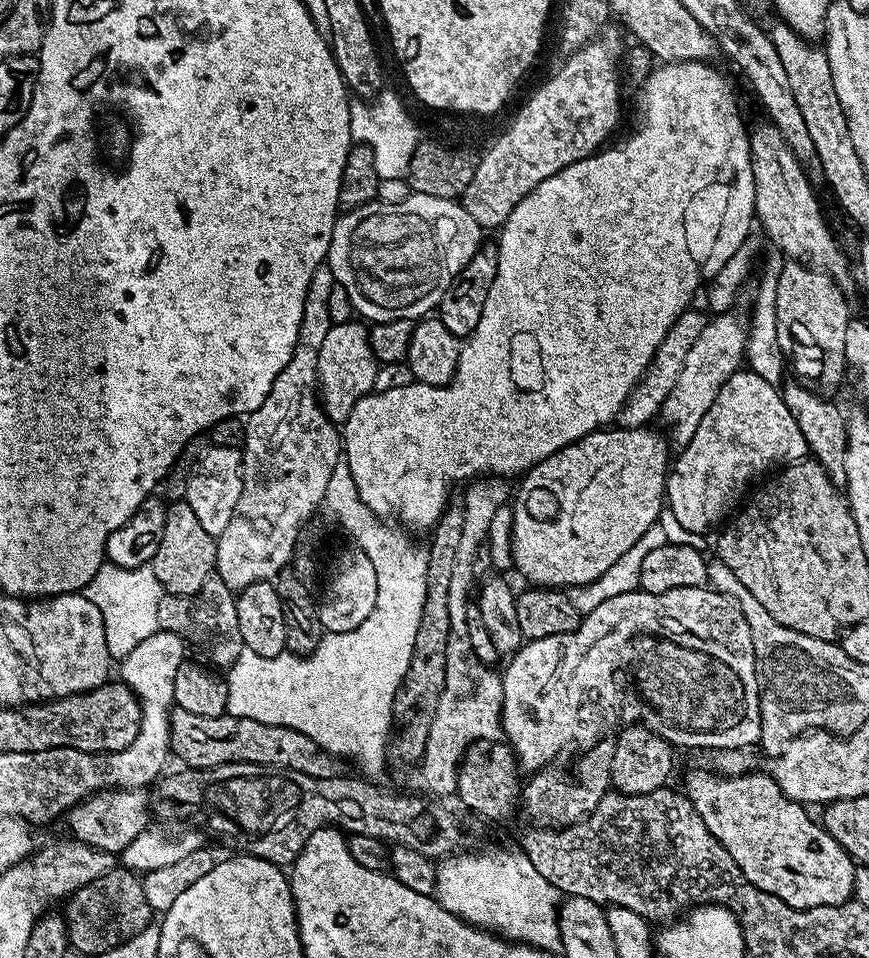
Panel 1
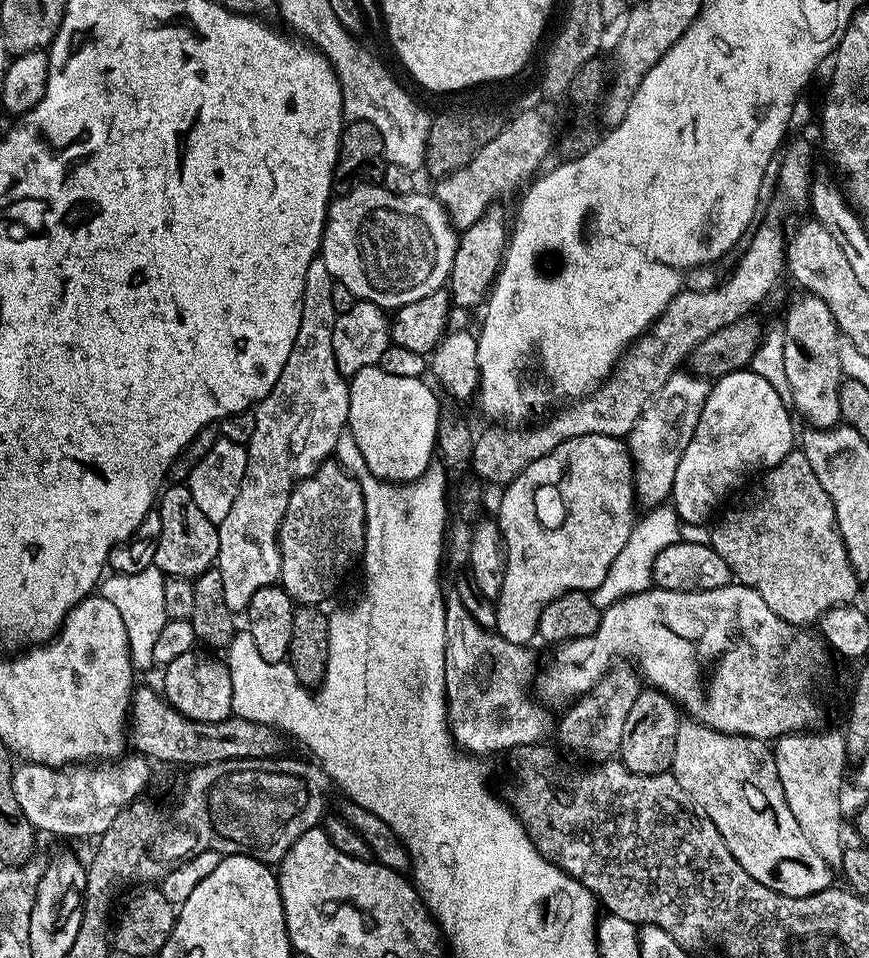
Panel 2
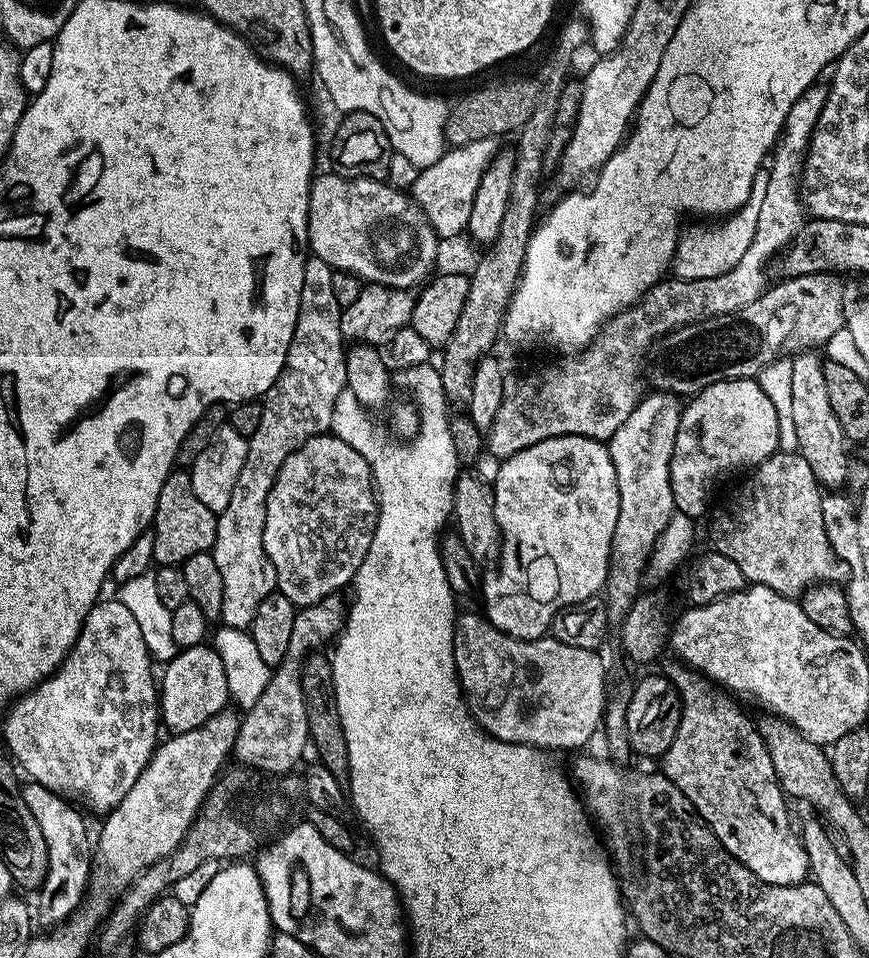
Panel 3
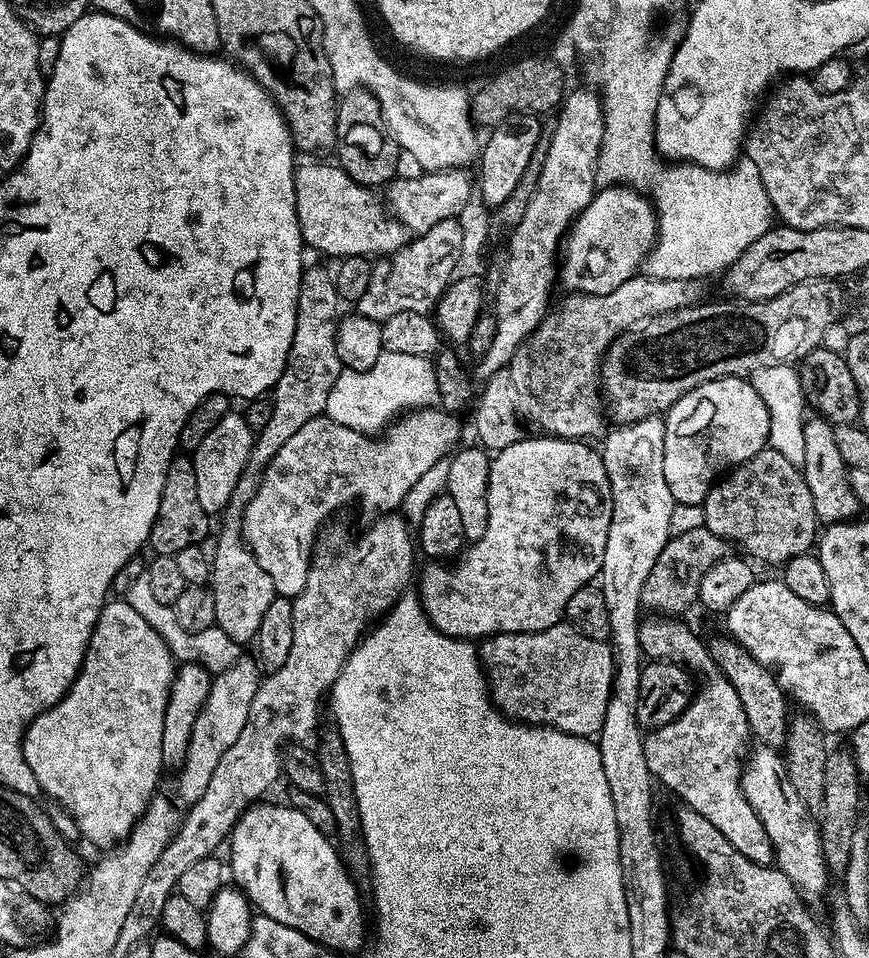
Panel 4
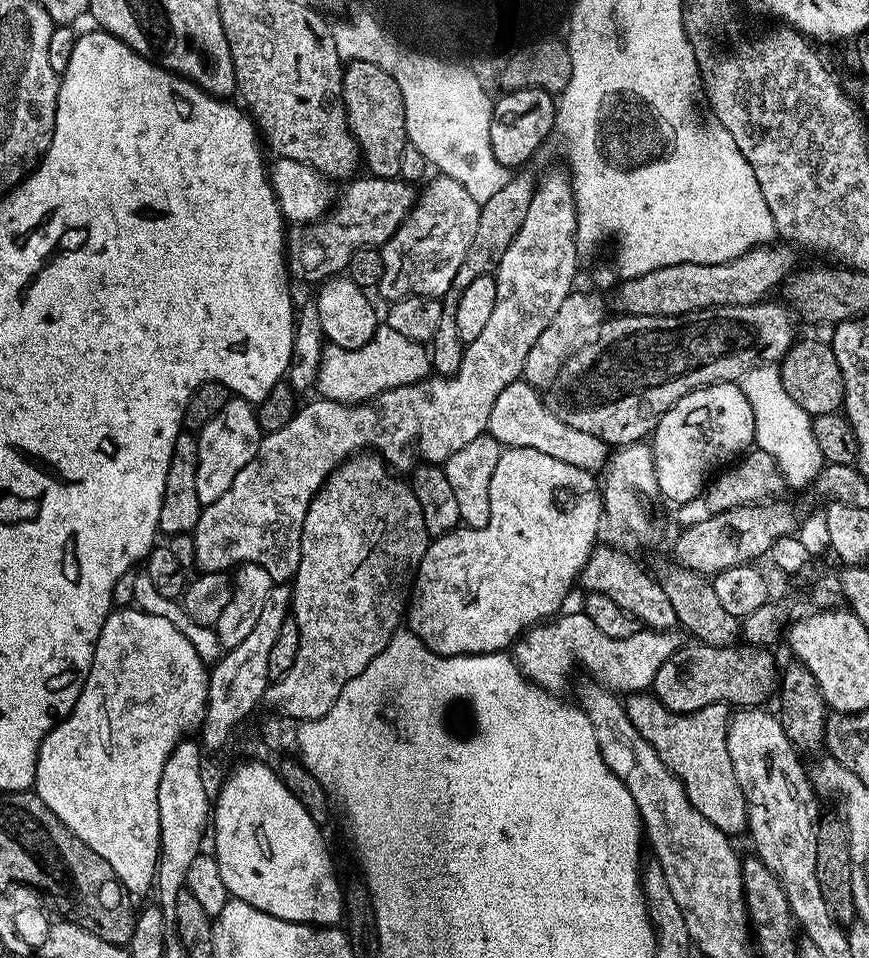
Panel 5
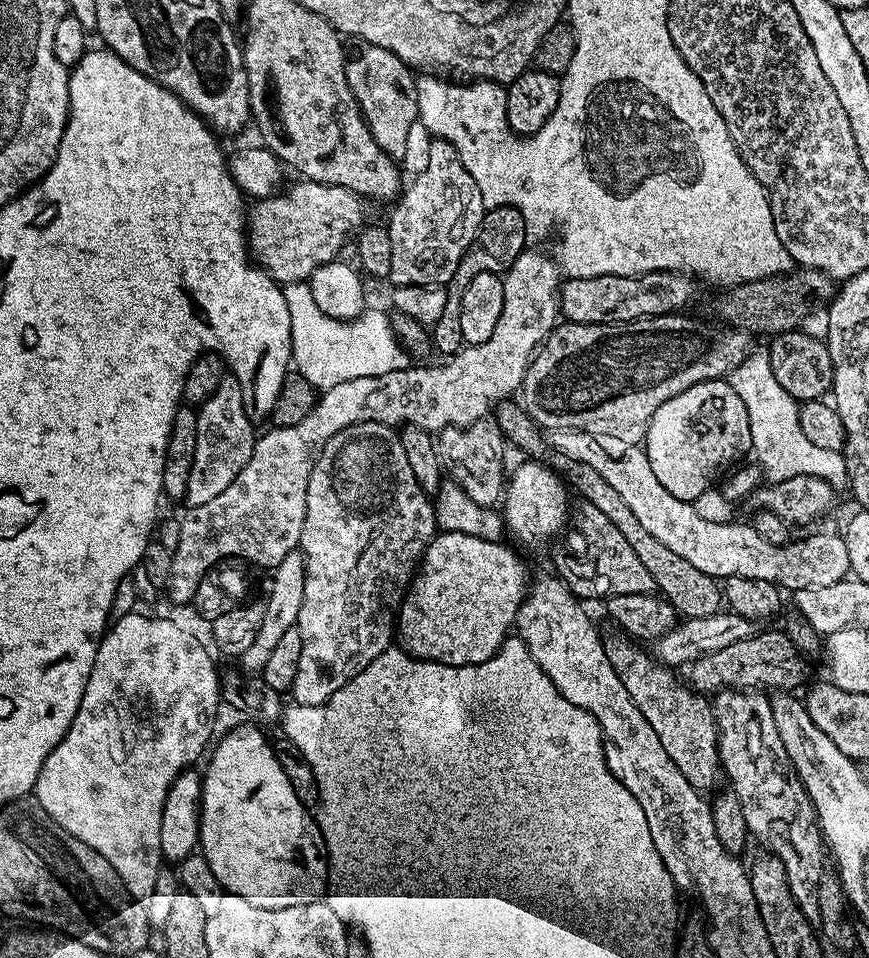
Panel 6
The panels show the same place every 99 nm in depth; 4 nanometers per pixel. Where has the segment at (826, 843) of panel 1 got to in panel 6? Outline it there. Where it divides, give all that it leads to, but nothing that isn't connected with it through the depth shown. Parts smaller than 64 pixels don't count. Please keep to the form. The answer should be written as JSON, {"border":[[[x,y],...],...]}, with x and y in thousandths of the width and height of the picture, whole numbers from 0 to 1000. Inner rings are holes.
{"border":[[[718,662],[696,671],[695,677],[702,687],[702,695],[716,708],[716,716],[720,716],[720,724],[739,741],[739,749],[753,758],[757,770],[762,770],[762,779],[766,779],[766,787],[789,808],[789,816],[803,825],[819,823],[824,818],[824,809],[831,806],[829,795],[829,778],[824,762],[824,747],[819,744],[819,736],[814,725],[796,721],[791,713],[777,706],[772,696],[765,695],[758,688],[749,687],[740,681],[735,671],[728,670]]]}

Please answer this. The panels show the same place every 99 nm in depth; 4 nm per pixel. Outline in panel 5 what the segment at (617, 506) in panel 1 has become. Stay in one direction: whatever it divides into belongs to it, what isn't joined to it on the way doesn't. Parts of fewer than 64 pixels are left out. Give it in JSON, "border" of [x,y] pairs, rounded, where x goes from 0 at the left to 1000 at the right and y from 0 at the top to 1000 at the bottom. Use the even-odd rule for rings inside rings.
{"border":[[[580,468],[573,478],[573,486],[568,486],[568,499],[564,499],[564,545],[557,551],[525,550],[511,559],[503,559],[496,565],[479,596],[479,604],[474,606],[472,629],[467,635],[467,656],[475,660],[494,678],[505,685],[549,685],[560,681],[581,680],[590,670],[598,667],[609,653],[618,649],[629,648],[646,638],[654,617],[666,606],[667,597],[675,591],[677,584],[687,571],[686,558],[692,558],[695,541],[695,519],[693,505],[682,494],[670,491],[665,486],[656,486],[656,482],[642,482],[642,478],[633,478],[633,474],[624,474],[609,468]]]}

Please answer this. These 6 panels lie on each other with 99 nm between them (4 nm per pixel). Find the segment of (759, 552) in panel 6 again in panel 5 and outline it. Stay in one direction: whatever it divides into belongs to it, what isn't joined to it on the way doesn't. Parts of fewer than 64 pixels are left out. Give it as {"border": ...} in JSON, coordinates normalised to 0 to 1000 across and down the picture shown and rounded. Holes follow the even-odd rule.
{"border":[[[602,395],[582,403],[564,427],[560,454],[568,456],[580,468],[619,470],[624,474],[633,474],[633,478],[642,478],[642,482],[656,482],[656,486],[665,486],[682,495],[689,494],[701,483],[701,465],[684,453],[674,453],[674,449],[664,449],[647,441],[643,432],[629,421],[626,423],[617,411],[618,406]]]}

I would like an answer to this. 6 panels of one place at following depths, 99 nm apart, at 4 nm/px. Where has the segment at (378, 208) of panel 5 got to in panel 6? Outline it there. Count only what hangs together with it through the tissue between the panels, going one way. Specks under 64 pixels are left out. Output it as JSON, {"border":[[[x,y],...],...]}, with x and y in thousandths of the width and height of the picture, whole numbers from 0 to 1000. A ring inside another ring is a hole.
{"border":[[[342,187],[331,205],[319,203],[293,210],[283,221],[285,262],[312,292],[326,299],[348,296],[366,282],[392,266],[396,254],[420,237],[420,210],[403,198],[383,192]]]}

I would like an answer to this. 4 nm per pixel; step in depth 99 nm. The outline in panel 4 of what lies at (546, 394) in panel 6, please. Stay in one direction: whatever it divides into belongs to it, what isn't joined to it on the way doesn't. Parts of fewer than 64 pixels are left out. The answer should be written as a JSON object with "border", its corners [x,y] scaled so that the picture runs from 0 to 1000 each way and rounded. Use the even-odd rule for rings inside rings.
{"border":[[[929,292],[926,296],[914,299],[885,313],[838,315],[842,317],[807,315],[800,320],[762,327],[742,334],[739,340],[710,352],[694,371],[688,392],[693,398],[699,437],[712,445],[759,434],[768,431],[780,415],[818,397],[829,397],[832,392],[864,395],[883,384],[896,384],[908,377],[924,376],[947,360],[951,344],[970,331],[967,329],[971,326],[971,305],[967,299],[960,292]]]}

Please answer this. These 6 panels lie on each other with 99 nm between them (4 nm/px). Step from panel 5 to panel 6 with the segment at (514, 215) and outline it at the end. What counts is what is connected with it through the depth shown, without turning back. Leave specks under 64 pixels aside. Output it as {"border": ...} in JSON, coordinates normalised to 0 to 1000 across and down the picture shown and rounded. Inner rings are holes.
{"border":[[[564,217],[558,220],[550,244],[545,253],[532,265],[532,273],[527,273],[527,282],[522,282],[520,291],[516,293],[513,300],[513,319],[509,324],[509,332],[496,339],[495,355],[497,359],[507,367],[507,373],[519,374],[529,366],[534,359],[532,353],[532,307],[536,307],[536,299],[541,299],[541,293],[550,286],[560,284],[573,284],[580,286],[593,270],[605,260],[610,247],[605,244],[605,232],[601,223],[594,217]]]}

